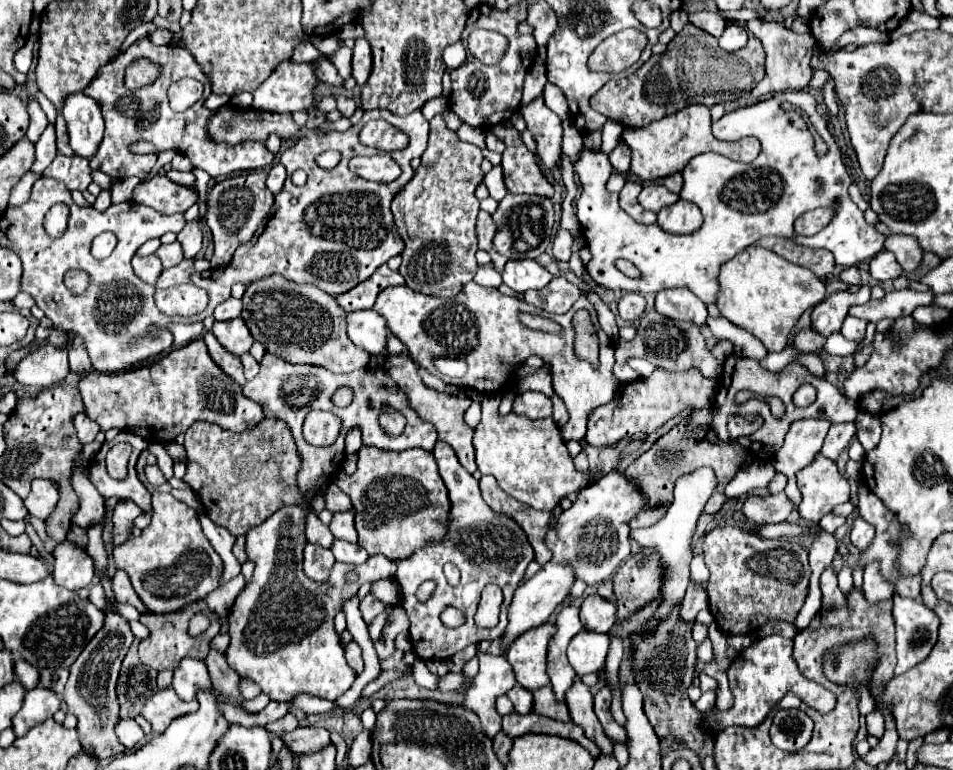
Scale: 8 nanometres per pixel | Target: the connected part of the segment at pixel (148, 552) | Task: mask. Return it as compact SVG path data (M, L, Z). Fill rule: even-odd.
M153 493L153 521L149 527L141 531L141 535L129 535L129 539L123 545L117 545L113 549L113 559L117 569L125 571L131 577L133 589L139 595L139 599L145 603L145 607L151 613L169 613L175 611L177 607L185 605L187 601L199 601L207 593L219 587L221 575L223 575L223 565L221 557L217 557L215 549L209 545L207 537L203 535L197 511L187 507L185 503L177 501L171 493Z

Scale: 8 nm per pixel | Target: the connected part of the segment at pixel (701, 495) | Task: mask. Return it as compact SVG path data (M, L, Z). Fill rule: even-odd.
M697 469L693 473L681 475L675 483L675 499L667 511L667 515L653 527L649 529L635 529L630 531L630 538L635 539L637 543L649 547L649 549L657 549L659 557L661 557L661 569L664 570L664 580L661 583L661 599L659 599L659 607L655 609L653 617L641 625L639 629L639 637L651 637L653 631L659 629L659 623L665 621L665 617L671 615L673 607L677 607L677 603L685 597L687 585L689 585L689 563L693 559L693 535L697 531L697 521L703 513L703 507L709 499L709 495L713 493L717 485L715 473L711 469ZM673 511L675 511L675 519L673 519Z

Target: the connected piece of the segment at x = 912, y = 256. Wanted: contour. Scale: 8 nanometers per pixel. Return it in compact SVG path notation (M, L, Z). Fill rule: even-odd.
M889 235L885 241L885 249L897 257L905 273L913 273L923 261L923 251L919 249L919 243L909 235Z

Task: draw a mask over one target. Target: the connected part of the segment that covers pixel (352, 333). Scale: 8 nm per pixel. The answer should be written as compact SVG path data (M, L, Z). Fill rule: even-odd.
M369 309L347 313L347 333L357 347L369 353L385 353L387 327L377 311Z

